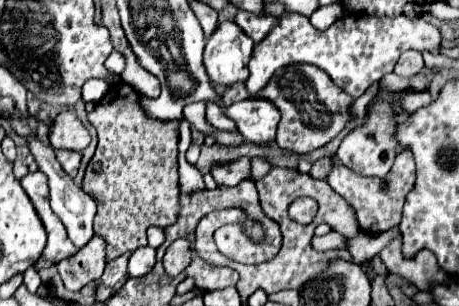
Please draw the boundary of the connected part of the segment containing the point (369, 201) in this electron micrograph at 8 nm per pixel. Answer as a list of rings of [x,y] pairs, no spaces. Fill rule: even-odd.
[[[403,151],[395,159],[391,171],[385,175],[385,179],[363,177],[363,175],[357,175],[355,171],[351,171],[343,165],[335,165],[335,169],[327,177],[327,183],[353,205],[363,231],[381,233],[381,231],[395,227],[395,223],[401,221],[401,209],[403,209],[403,203],[405,203],[405,195],[415,185],[415,159],[413,159],[411,151]]]

